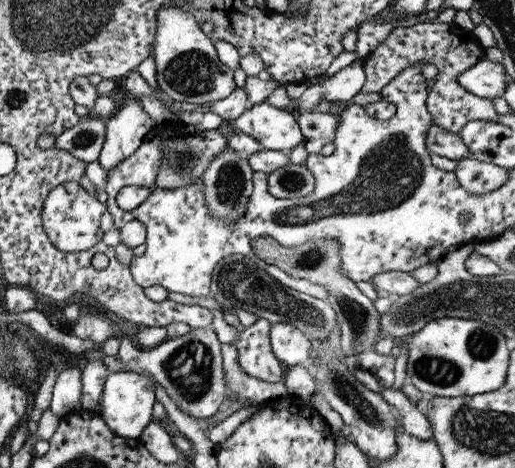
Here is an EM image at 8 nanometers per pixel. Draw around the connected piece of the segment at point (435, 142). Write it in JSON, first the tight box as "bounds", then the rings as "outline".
{"bounds":[425,123,470,161],"outline":[[[434,123],[428,126],[425,134],[425,144],[430,155],[436,154],[454,161],[470,157],[459,134],[446,131]]]}

